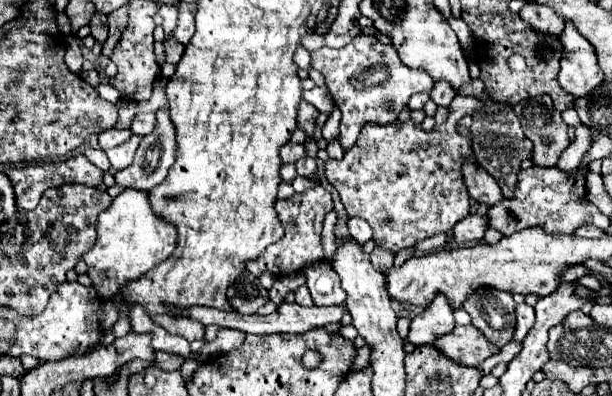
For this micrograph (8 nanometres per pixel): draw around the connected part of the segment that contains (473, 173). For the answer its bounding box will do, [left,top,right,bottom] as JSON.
[462,167,504,205]

